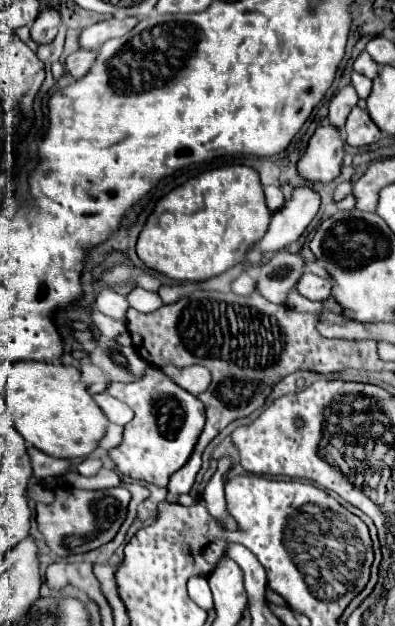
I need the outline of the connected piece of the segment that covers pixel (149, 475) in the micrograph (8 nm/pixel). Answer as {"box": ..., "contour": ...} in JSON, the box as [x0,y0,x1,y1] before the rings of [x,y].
{"box":[109,365,203,487],"contour":[[[151,365],[147,367],[147,373],[141,381],[111,383],[109,395],[117,397],[135,411],[133,421],[125,425],[121,445],[109,451],[117,469],[135,481],[167,487],[169,477],[187,463],[187,457],[191,457],[191,449],[195,447],[195,441],[203,431],[203,403],[195,395],[173,383],[169,377],[165,377],[159,367]]]}

